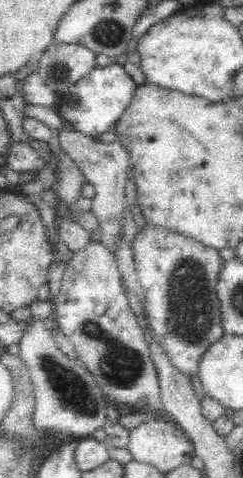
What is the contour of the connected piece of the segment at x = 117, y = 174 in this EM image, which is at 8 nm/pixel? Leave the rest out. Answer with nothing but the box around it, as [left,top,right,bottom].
[54,128,131,252]

